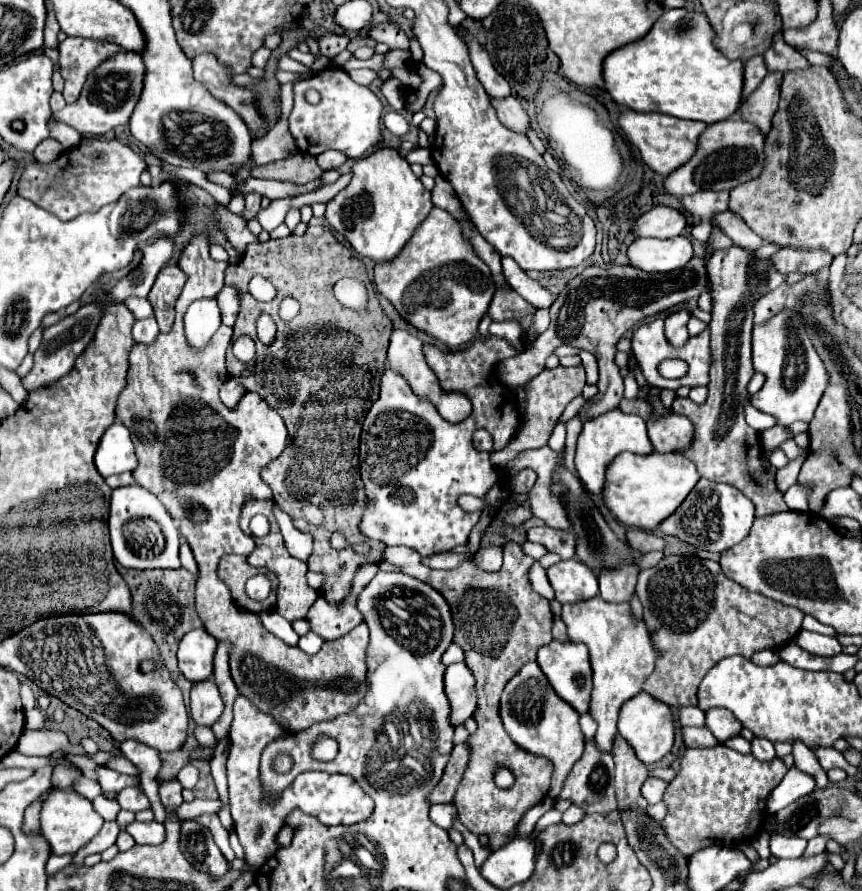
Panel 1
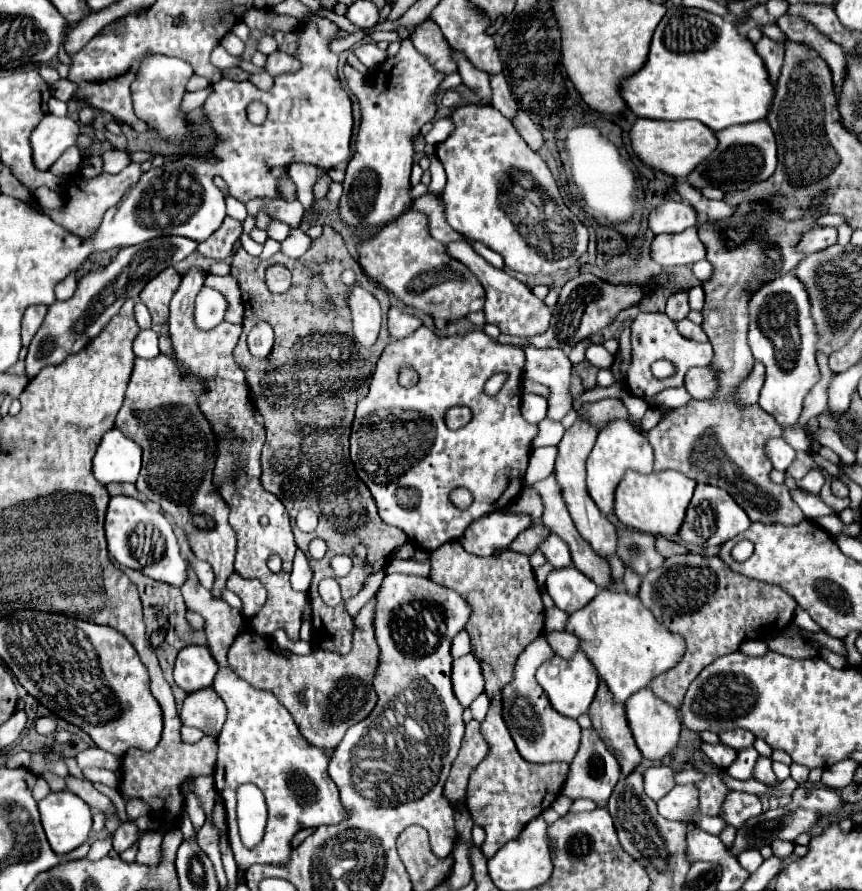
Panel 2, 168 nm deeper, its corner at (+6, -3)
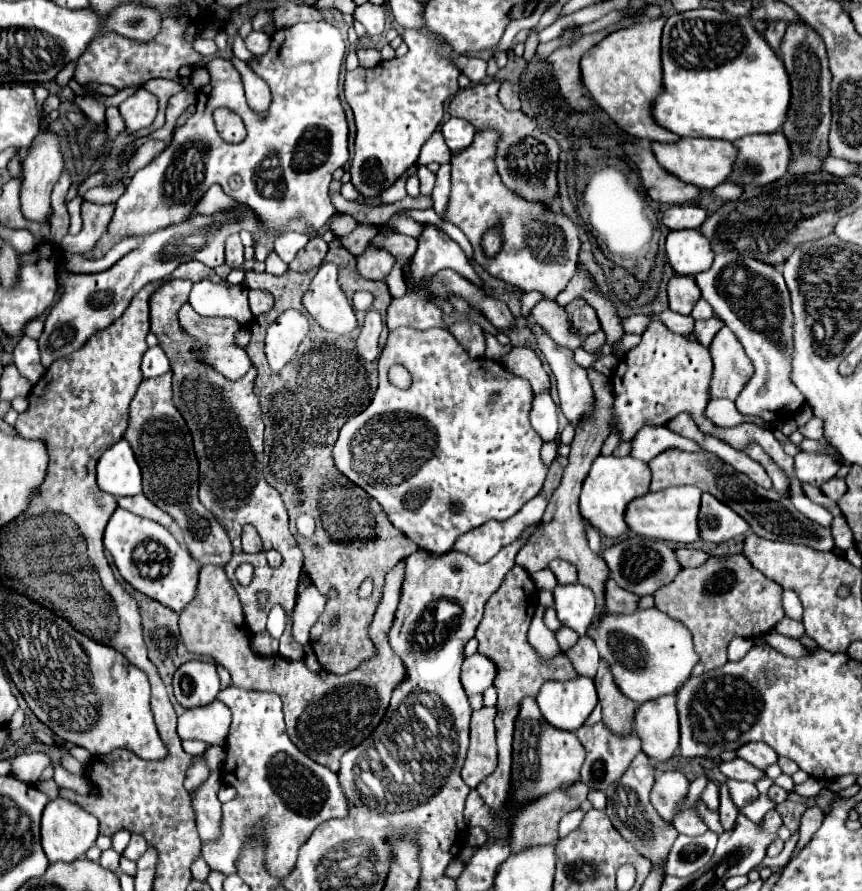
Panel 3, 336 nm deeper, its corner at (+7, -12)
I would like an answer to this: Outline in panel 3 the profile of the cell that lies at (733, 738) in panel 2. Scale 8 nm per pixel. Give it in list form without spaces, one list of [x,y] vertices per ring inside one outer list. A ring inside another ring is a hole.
[[[746,743],[736,753],[738,753],[738,757],[742,757],[744,761],[752,763],[758,769],[766,769],[766,767],[778,763],[776,751],[772,751],[772,747],[768,747],[766,743]]]

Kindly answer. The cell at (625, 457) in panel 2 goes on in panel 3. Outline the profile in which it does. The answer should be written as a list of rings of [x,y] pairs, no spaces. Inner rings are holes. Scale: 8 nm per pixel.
[[[598,457],[582,485],[582,495],[580,495],[580,513],[582,517],[598,529],[606,537],[620,537],[628,531],[628,525],[624,521],[624,511],[628,503],[636,497],[642,497],[648,493],[650,487],[650,469],[644,461],[634,459],[634,457]]]

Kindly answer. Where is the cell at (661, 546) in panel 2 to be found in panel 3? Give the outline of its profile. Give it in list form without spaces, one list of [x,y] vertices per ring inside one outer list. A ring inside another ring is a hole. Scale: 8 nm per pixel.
[[[678,549],[676,555],[682,567],[700,567],[704,561],[708,561],[708,553],[698,549]]]

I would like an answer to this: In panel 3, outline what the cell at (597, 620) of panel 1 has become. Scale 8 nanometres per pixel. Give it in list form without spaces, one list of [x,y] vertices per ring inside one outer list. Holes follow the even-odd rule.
[[[656,607],[638,609],[632,615],[606,613],[600,621],[592,623],[588,637],[596,641],[600,657],[610,663],[620,691],[636,703],[676,693],[690,679],[692,669],[698,663],[690,631]]]

